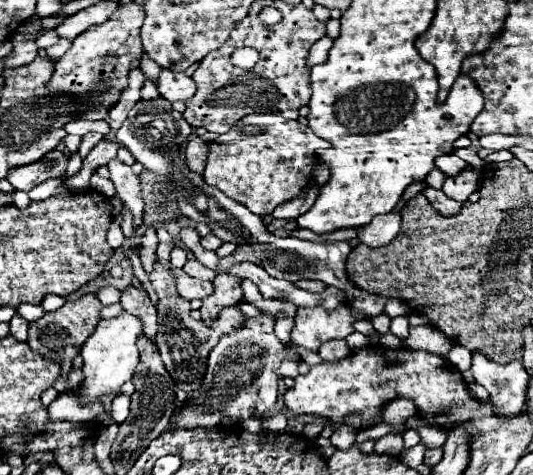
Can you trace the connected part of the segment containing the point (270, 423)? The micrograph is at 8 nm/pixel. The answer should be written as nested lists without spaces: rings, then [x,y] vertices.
[[[283,414],[269,416],[269,418],[265,418],[265,428],[267,428],[267,430],[275,430],[275,432],[285,432],[285,428],[287,428],[287,418],[285,418]]]

